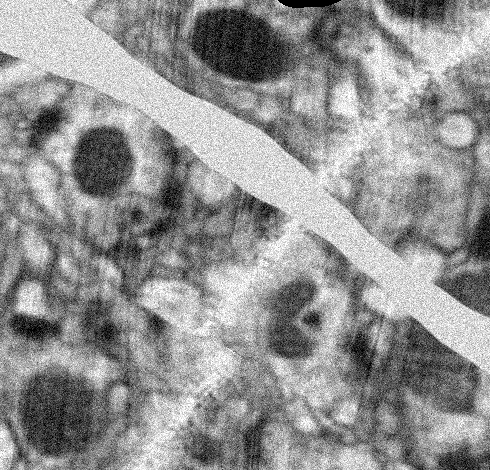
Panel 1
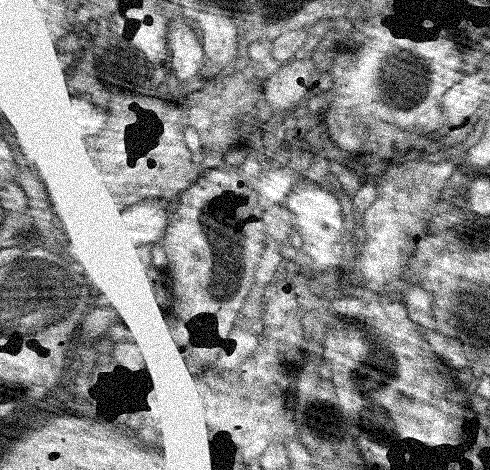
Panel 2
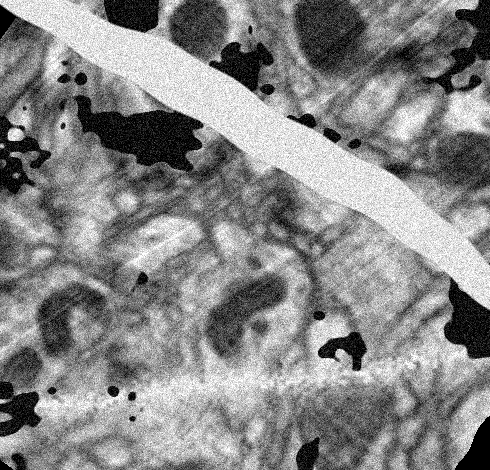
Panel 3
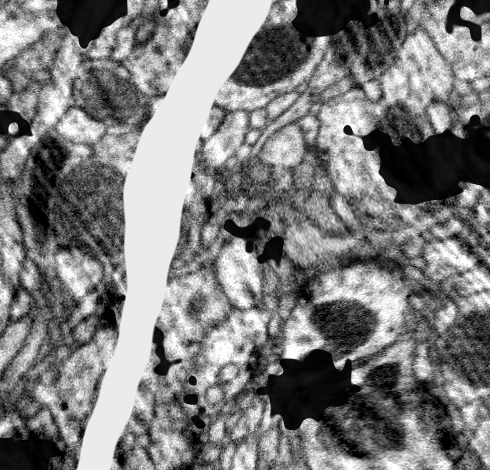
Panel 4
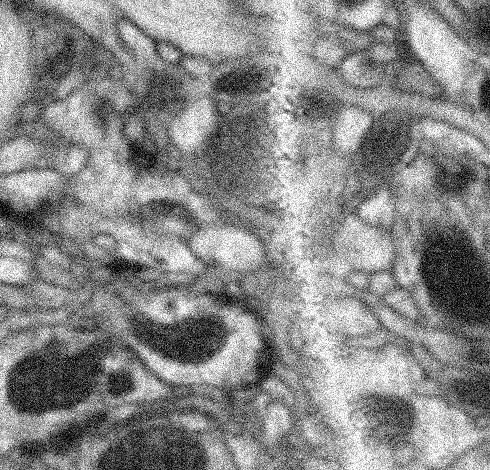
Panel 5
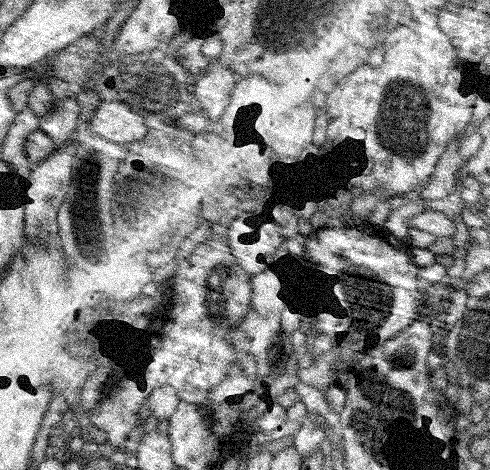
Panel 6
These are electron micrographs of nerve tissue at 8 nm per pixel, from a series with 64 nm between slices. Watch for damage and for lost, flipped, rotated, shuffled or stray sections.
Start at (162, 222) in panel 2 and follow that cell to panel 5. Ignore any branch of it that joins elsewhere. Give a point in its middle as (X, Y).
(190, 127)

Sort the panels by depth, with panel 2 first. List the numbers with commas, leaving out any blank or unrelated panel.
2, 3, 1, 6, 5, 4

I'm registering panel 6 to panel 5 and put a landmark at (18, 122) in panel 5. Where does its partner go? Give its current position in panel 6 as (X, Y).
(126, 469)

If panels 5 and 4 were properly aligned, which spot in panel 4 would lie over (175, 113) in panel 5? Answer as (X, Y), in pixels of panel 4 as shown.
(74, 286)

